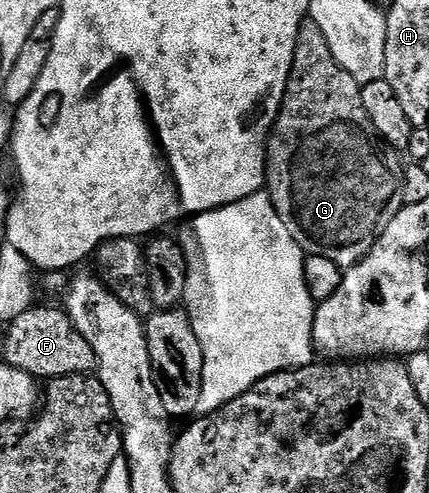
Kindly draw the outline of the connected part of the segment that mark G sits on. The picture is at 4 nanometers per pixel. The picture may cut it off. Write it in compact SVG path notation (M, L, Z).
M311 17L298 29L294 61L286 85L284 100L268 137L268 169L266 190L272 199L282 225L290 229L290 237L308 255L329 258L340 268L353 267L374 249L374 245L386 233L390 221L405 207L403 179L405 164L370 125L366 109L362 105L362 84L354 81L330 53L330 44L322 29Z

